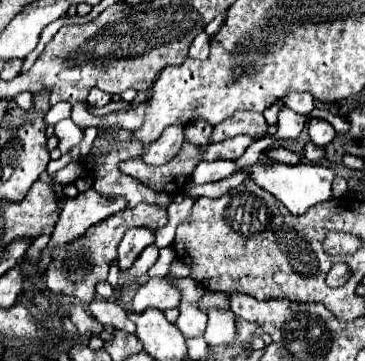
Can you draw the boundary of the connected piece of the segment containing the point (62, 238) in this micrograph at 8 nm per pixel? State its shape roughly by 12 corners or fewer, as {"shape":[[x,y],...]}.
{"shape":[[94,188],[66,198],[50,244],[82,236],[92,224],[124,210],[122,198],[100,198]]}

